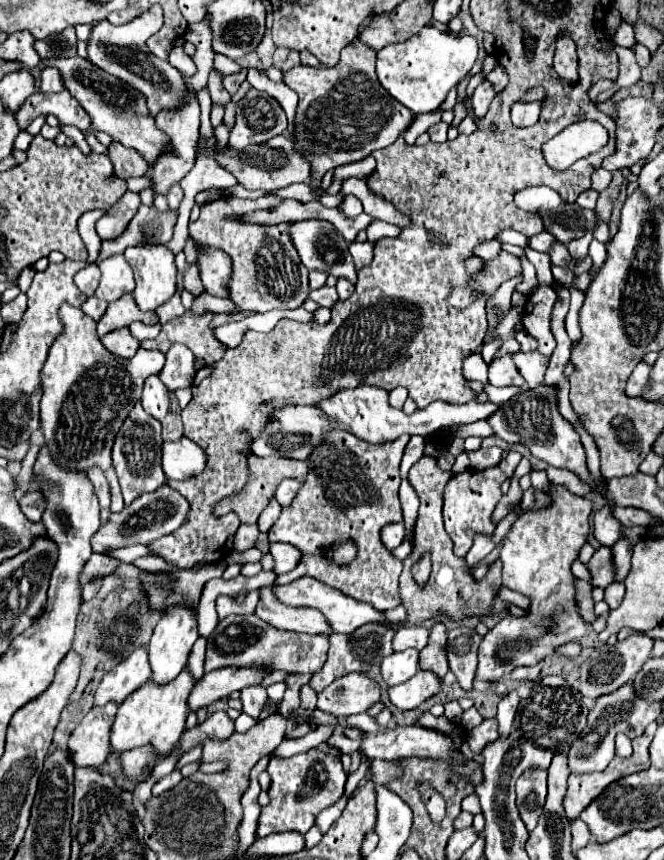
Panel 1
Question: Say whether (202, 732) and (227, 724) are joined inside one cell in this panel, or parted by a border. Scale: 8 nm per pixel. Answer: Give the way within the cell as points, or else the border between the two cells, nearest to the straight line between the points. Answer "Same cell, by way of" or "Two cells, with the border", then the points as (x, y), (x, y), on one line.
Same cell, by way of (207, 727)

